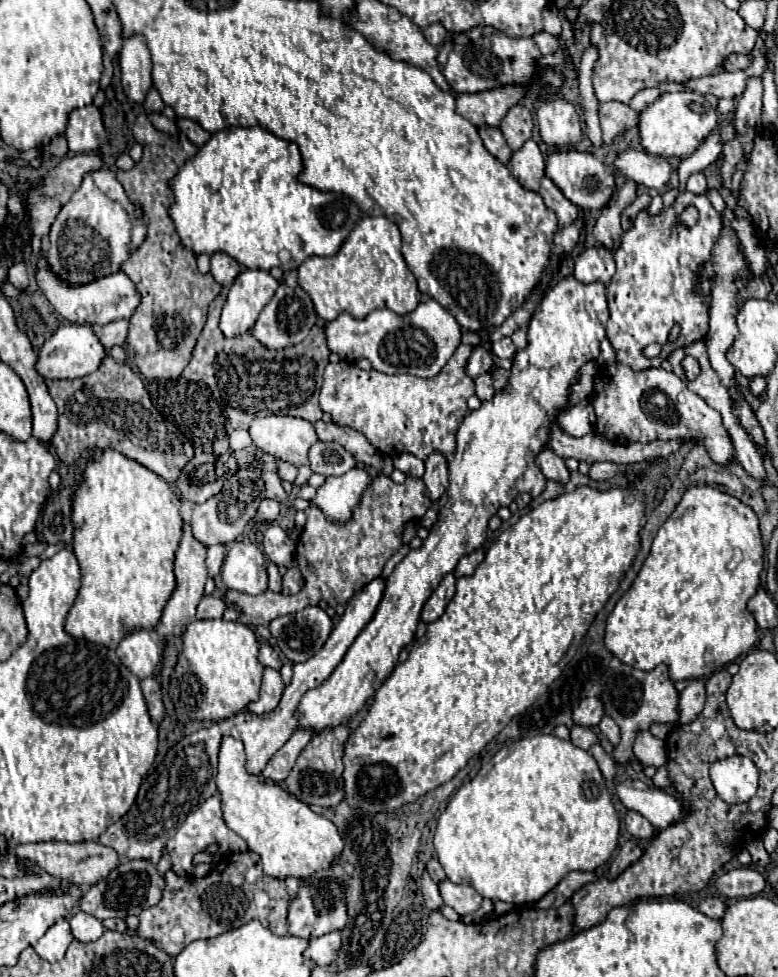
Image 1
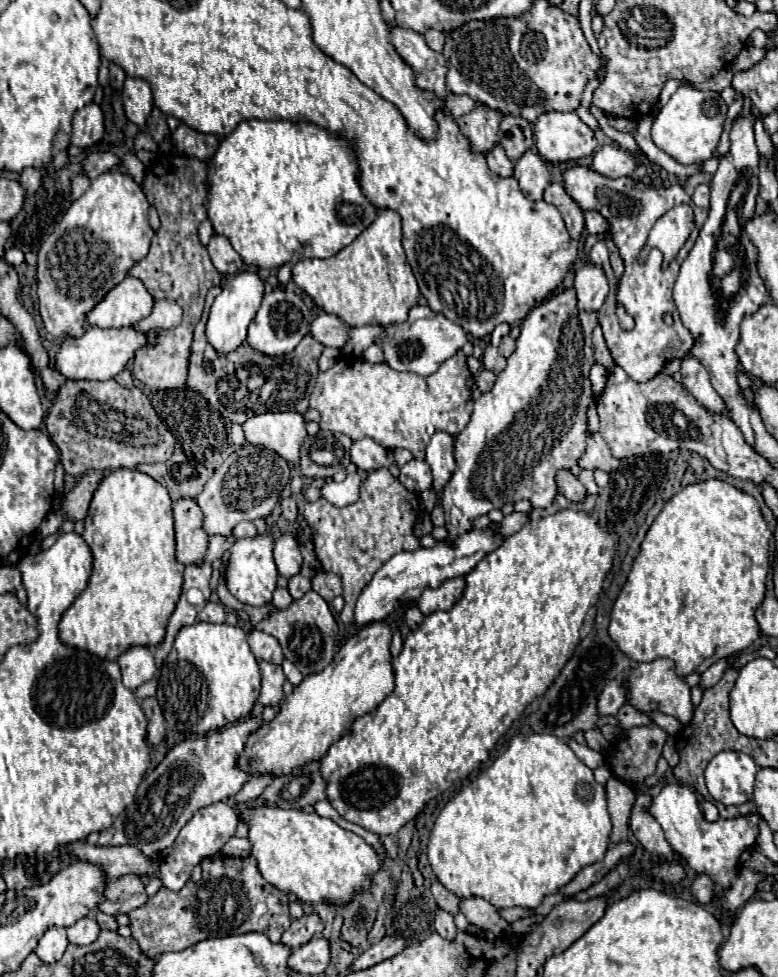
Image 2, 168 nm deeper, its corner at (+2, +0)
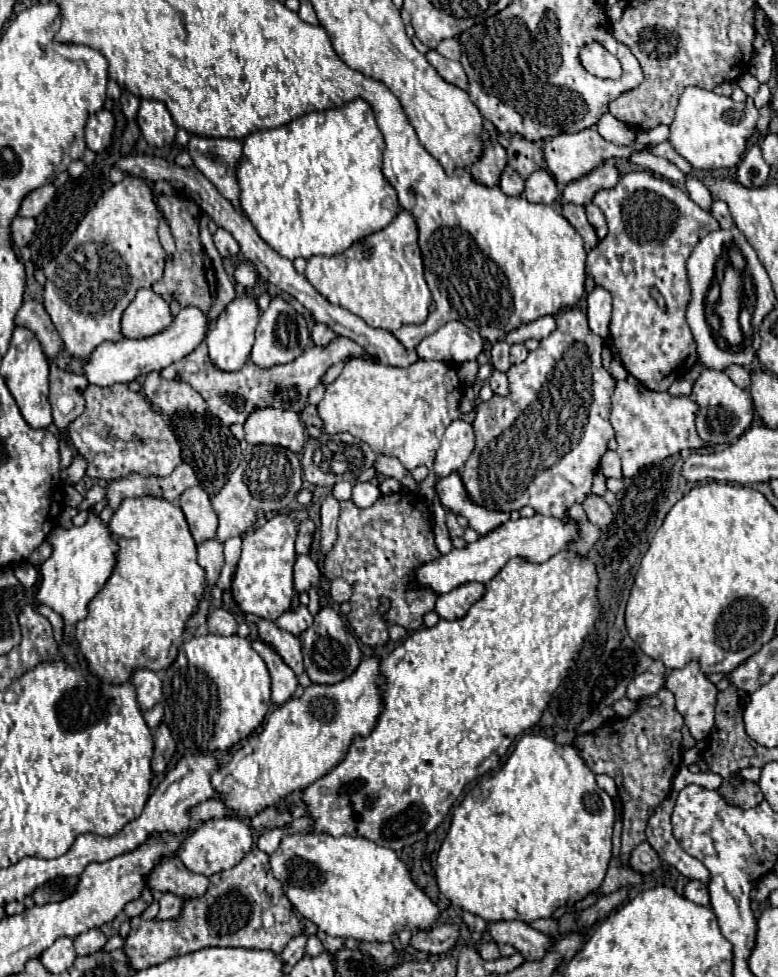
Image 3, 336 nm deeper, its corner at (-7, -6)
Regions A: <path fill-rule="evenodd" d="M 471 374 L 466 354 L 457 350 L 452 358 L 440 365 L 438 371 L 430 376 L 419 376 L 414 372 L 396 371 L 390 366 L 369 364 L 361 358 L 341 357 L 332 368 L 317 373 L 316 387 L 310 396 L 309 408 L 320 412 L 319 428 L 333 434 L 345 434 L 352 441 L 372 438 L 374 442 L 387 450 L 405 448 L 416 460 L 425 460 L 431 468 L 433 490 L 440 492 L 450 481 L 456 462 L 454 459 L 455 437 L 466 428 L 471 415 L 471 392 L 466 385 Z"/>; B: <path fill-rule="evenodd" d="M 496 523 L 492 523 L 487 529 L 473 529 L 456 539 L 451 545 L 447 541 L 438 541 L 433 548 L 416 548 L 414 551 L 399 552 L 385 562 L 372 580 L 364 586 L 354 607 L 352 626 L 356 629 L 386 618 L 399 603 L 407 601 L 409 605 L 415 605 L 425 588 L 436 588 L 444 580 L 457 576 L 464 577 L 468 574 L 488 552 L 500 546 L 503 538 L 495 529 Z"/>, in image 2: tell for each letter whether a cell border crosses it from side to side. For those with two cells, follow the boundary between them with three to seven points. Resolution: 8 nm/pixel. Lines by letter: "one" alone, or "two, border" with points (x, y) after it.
A: two, border (454, 437), (449, 433), (436, 431), (425, 448), (425, 459)
B: one

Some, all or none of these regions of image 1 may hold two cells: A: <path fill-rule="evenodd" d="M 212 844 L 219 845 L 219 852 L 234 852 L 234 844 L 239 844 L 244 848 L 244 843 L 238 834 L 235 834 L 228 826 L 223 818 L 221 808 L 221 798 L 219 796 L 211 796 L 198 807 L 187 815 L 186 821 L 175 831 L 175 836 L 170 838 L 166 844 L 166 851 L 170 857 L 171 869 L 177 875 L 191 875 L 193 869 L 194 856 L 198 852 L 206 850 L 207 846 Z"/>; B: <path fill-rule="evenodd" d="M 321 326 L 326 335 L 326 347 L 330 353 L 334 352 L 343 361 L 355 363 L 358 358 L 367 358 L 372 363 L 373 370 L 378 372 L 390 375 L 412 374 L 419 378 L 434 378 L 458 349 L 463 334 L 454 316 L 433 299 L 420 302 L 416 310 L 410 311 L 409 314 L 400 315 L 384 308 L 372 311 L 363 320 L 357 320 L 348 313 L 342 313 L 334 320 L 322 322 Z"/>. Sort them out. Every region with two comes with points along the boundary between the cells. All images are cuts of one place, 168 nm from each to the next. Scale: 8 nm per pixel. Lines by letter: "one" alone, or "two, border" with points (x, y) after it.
A: one
B: one

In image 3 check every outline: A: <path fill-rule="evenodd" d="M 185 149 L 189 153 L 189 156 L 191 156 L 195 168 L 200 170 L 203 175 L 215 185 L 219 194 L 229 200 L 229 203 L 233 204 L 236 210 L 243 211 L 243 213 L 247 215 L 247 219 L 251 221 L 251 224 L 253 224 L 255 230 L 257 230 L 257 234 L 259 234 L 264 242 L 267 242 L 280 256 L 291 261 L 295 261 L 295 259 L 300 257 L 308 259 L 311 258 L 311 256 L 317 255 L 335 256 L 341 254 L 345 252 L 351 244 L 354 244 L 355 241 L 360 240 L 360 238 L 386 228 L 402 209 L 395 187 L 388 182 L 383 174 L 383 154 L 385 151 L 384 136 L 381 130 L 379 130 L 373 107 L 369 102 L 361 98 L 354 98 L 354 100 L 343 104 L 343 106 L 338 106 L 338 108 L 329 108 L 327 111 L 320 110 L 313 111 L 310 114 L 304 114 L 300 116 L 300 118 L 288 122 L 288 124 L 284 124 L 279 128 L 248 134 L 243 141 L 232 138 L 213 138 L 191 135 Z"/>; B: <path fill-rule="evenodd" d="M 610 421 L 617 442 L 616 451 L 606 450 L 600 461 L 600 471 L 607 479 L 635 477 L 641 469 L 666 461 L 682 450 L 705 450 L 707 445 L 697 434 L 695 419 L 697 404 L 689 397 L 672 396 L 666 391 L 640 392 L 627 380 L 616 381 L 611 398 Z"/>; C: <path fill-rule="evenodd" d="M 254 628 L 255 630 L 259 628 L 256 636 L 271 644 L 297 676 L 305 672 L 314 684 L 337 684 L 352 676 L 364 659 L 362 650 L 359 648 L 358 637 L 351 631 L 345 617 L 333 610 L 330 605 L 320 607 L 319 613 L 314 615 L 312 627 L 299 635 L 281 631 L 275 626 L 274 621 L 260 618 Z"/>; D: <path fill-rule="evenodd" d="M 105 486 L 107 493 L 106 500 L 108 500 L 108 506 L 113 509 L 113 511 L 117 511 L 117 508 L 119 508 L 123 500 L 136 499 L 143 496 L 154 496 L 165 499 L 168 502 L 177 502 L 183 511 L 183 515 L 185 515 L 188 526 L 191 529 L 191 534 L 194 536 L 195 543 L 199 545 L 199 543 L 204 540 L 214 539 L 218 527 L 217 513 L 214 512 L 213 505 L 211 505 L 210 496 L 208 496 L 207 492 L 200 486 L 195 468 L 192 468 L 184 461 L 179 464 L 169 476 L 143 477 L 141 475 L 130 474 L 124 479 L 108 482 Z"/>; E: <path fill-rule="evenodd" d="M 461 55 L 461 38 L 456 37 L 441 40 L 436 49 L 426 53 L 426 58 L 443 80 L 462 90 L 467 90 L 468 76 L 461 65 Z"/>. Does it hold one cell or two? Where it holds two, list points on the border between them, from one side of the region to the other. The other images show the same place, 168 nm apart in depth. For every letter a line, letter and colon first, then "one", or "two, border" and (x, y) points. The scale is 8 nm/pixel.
A: two, border (242, 141), (243, 153), (236, 167), (239, 203), (242, 210)
B: two, border (616, 451), (621, 462), (621, 475), (623, 477)
C: two, border (297, 635), (296, 637), (301, 647), (304, 671)
D: two, border (199, 485), (188, 487), (177, 501)
E: two, border (435, 50), (449, 59), (457, 59), (459, 61)

